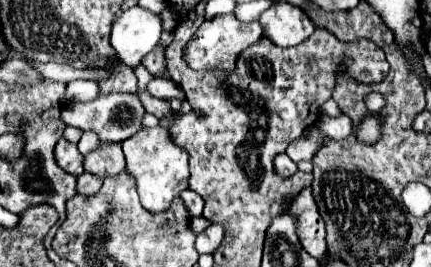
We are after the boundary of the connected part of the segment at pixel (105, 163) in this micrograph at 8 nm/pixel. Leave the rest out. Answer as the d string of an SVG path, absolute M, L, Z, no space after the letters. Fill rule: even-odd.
M101 143L97 149L85 155L85 169L99 175L117 175L125 169L125 157L119 143Z

